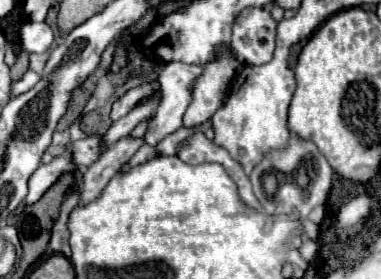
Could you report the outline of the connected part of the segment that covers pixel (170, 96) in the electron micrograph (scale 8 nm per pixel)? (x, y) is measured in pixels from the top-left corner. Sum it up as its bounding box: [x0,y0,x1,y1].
[144,63,200,145]

